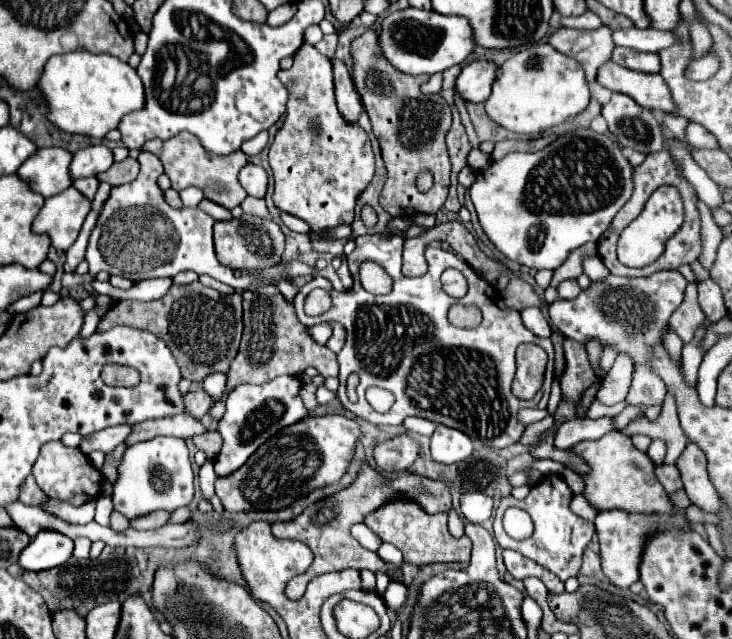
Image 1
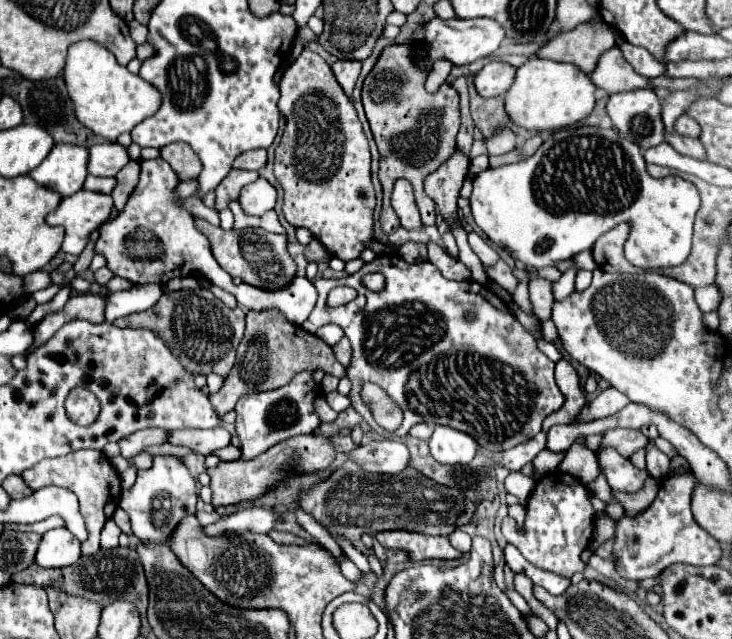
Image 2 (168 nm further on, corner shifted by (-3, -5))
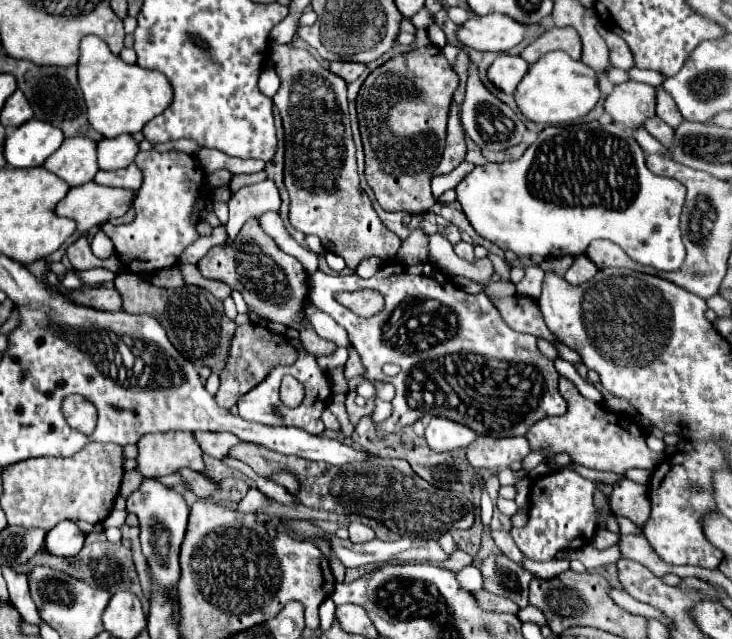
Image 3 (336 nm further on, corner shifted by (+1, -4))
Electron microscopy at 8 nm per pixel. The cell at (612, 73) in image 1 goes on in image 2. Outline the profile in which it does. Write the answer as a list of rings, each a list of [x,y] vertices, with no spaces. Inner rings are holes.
[[[612,46],[610,50],[600,54],[600,60],[590,76],[590,80],[606,90],[608,94],[622,92],[622,90],[636,90],[636,88],[648,88],[646,78],[636,74],[632,66],[626,62],[618,46]]]

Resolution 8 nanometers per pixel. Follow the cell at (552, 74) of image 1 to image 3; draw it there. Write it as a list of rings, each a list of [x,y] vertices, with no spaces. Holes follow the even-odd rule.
[[[552,51],[530,65],[528,73],[514,91],[520,113],[534,123],[566,123],[588,115],[600,99],[596,73],[582,61],[574,61],[564,51]]]

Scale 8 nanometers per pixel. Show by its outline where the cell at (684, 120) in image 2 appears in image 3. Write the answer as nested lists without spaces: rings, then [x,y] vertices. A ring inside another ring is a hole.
[[[662,87],[658,89],[656,99],[658,99],[656,115],[658,115],[664,123],[668,123],[672,129],[676,129],[676,125],[680,125],[680,121],[684,121],[684,119],[680,117],[680,111],[678,111],[678,107],[676,107],[674,99],[672,99],[672,97],[662,89]]]

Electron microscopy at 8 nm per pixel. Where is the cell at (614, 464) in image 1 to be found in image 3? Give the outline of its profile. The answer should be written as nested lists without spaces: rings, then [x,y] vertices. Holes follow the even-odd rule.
[[[620,479],[612,485],[610,495],[612,513],[630,517],[632,523],[644,525],[650,515],[650,501],[648,501],[648,487],[642,487],[630,479]]]

